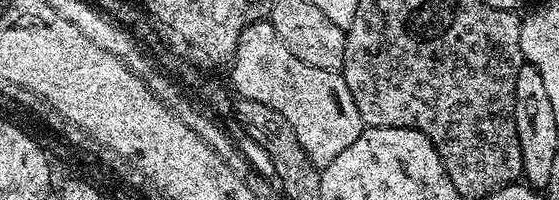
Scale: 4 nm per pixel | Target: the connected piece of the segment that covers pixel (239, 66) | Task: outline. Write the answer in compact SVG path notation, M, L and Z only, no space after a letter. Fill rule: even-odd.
M267 18L242 30L230 61L231 68L231 91L241 101L253 100L282 114L316 169L330 166L330 162L334 162L346 146L351 146L354 138L358 138L366 127L358 114L358 106L354 106L354 97L343 75L318 70L318 66L306 66L302 58L294 58L294 54L286 50L286 42L278 38L278 30L274 30L272 21Z

